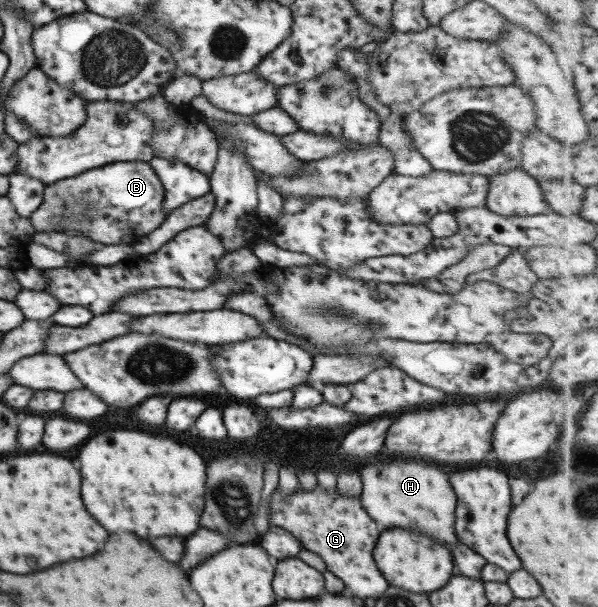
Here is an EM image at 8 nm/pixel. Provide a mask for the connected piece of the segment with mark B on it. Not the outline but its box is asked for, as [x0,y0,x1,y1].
[29,161,167,246]

